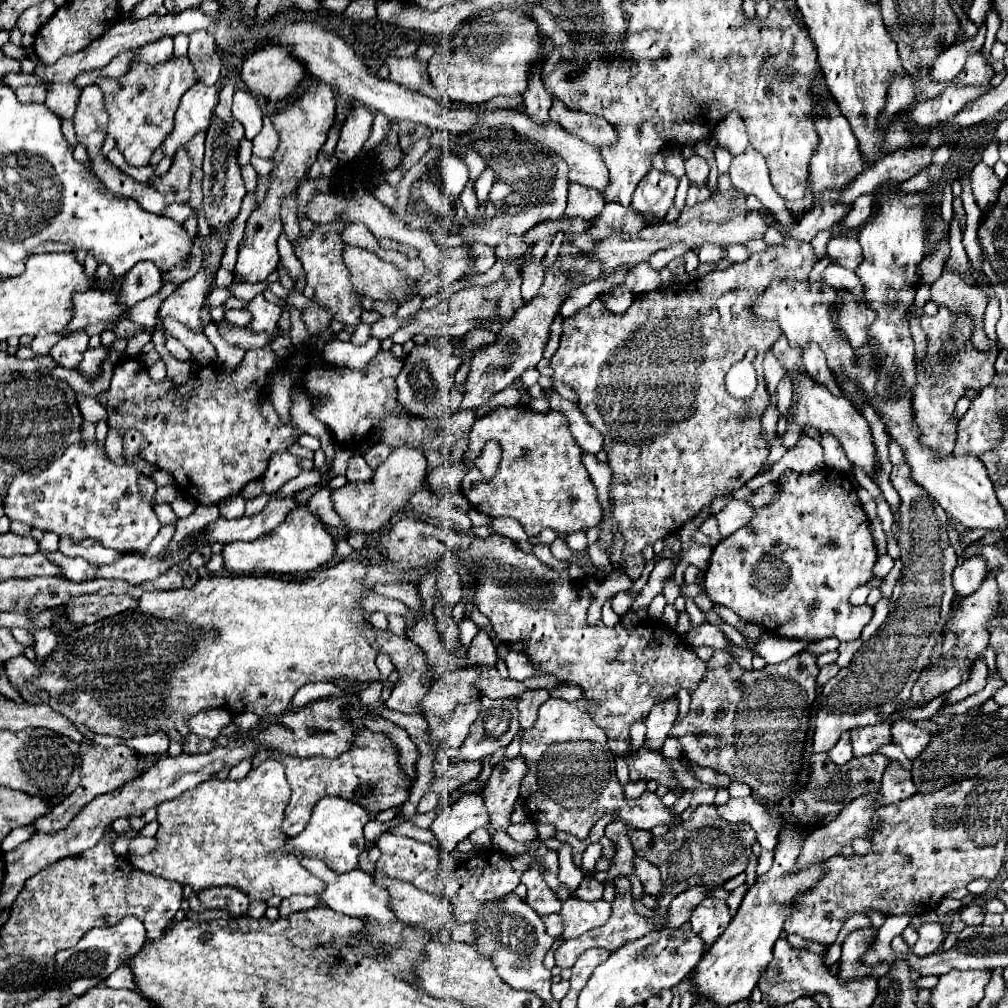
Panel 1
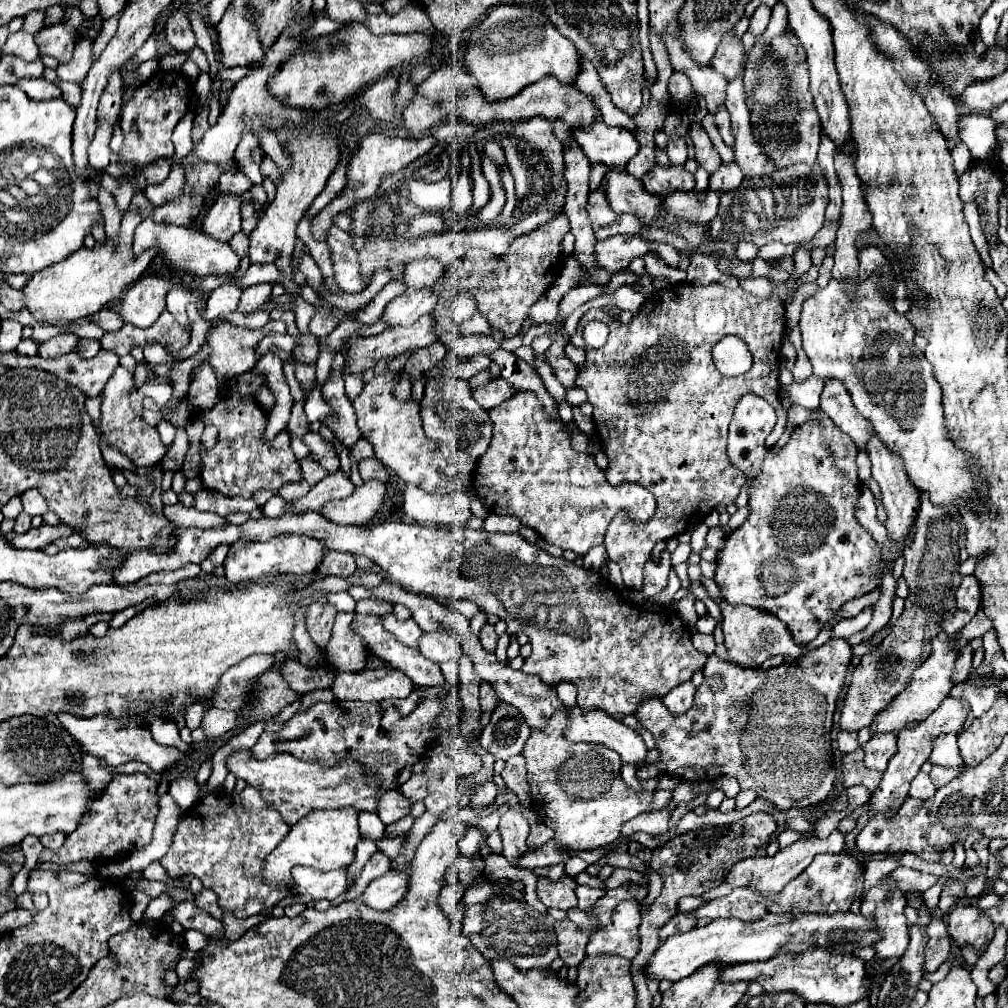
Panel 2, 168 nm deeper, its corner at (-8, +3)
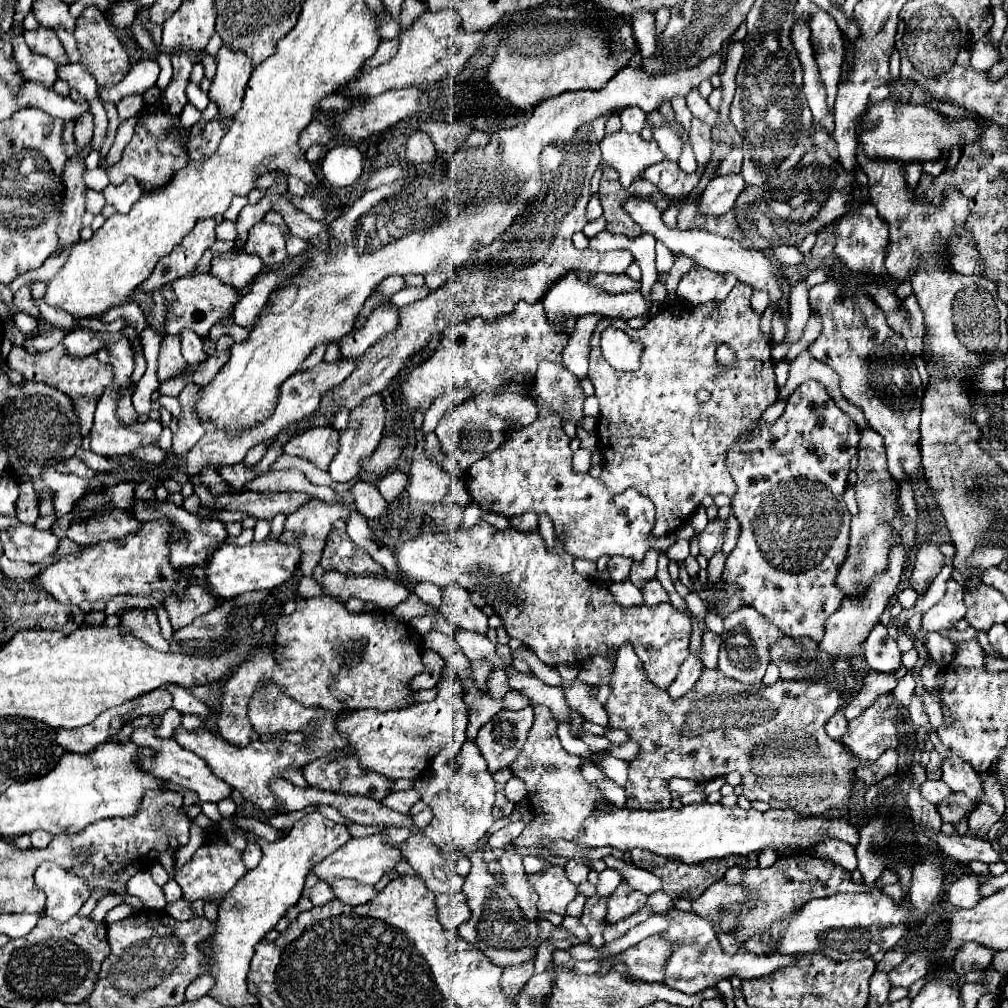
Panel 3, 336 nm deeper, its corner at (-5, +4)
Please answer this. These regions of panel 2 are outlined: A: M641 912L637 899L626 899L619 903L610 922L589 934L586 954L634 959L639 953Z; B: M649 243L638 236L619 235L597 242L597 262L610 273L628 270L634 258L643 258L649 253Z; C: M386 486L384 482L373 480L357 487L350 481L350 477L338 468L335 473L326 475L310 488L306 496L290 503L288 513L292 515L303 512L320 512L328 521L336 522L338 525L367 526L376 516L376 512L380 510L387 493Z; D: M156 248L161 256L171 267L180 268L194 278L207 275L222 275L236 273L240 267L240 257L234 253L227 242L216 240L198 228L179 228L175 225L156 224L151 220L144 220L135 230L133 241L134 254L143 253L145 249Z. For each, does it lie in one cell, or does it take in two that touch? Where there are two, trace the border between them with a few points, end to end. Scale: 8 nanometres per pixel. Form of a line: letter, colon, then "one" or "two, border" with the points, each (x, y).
A: one
B: one
C: two, border (357, 487), (346, 497), (328, 500), (319, 511)
D: one

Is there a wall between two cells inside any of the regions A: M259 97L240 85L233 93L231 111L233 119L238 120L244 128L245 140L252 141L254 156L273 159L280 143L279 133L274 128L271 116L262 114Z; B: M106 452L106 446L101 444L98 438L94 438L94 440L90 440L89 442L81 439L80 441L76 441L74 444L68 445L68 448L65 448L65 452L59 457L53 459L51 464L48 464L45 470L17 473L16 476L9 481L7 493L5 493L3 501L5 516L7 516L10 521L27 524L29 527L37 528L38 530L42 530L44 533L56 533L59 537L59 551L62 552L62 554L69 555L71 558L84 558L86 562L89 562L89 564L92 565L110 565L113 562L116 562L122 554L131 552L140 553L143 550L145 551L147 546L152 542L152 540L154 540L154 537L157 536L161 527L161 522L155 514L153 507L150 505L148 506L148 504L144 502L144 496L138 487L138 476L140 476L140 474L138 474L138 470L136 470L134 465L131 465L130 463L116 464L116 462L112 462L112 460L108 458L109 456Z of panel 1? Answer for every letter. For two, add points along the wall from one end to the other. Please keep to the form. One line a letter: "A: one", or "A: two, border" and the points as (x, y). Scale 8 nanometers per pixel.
A: two, border (263, 115), (261, 129), (252, 140)
B: two, border (59, 537), (67, 535), (76, 542), (84, 538), (94, 539), (120, 555)

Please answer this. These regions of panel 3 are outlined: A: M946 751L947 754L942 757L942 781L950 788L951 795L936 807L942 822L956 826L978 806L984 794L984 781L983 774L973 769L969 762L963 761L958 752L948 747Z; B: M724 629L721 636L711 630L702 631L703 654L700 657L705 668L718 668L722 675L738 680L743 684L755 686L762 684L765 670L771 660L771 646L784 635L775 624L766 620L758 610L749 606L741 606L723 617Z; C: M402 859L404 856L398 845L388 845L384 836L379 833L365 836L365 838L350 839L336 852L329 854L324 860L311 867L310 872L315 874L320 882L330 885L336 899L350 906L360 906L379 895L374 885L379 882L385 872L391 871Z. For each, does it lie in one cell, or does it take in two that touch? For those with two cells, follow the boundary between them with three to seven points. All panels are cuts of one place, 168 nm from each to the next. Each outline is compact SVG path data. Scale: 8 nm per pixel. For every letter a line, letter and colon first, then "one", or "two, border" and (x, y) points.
A: two, border (951, 791), (959, 790), (977, 802)
B: two, border (721, 636), (718, 651), (716, 666)
C: two, border (331, 885), (337, 878), (350, 878), (361, 883), (373, 885)

